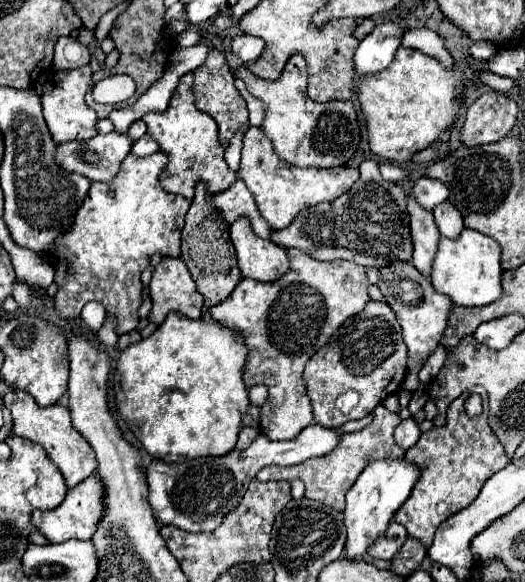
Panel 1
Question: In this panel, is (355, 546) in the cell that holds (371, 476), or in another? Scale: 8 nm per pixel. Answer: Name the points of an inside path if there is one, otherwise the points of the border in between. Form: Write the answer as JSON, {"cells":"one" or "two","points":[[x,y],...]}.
{"cells":"one","points":[[362,507]]}

